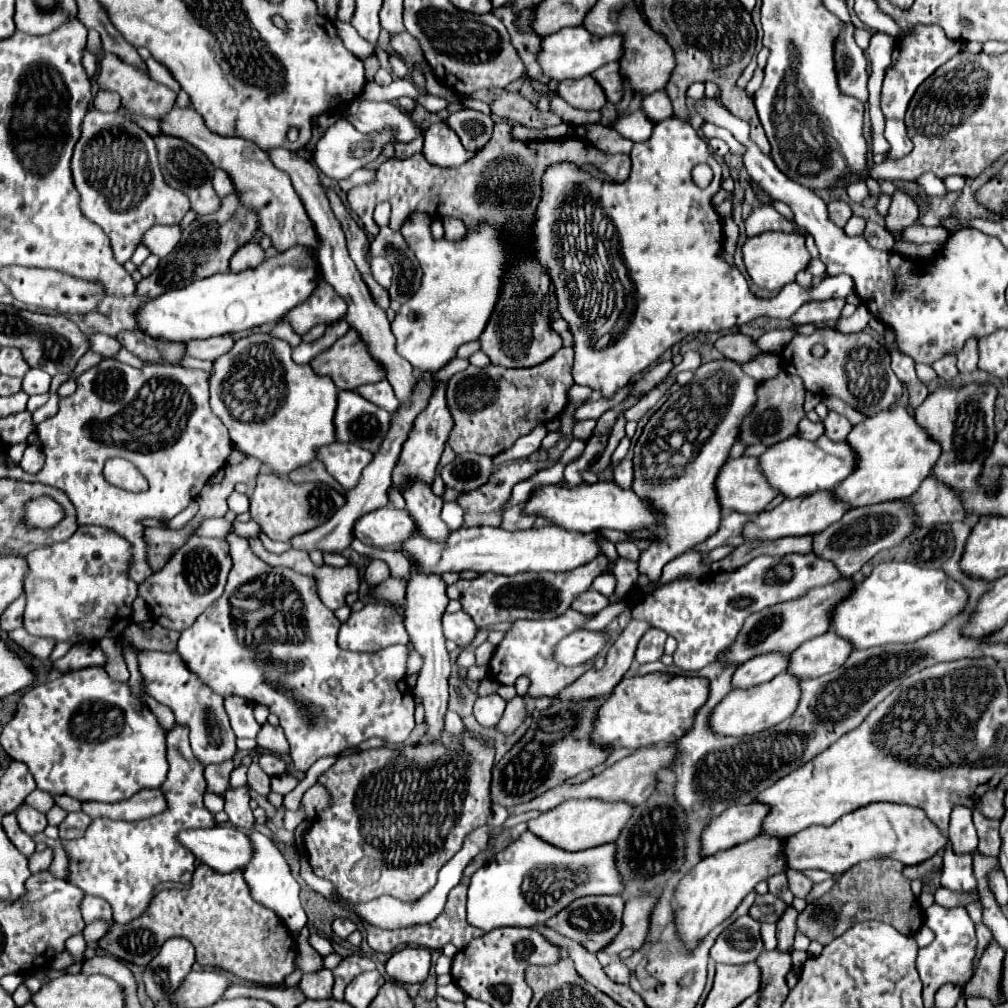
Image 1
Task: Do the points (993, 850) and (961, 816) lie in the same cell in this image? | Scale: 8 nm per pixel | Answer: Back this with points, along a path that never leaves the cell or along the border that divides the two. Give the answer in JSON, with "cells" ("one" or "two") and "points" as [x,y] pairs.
{"cells":"two","points":[[973,810],[973,822],[976,828],[976,833],[978,834],[977,852]]}

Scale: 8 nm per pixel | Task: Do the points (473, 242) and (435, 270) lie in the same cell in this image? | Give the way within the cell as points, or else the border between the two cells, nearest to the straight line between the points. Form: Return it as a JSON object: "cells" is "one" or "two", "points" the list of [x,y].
{"cells":"one","points":[[446,264]]}

